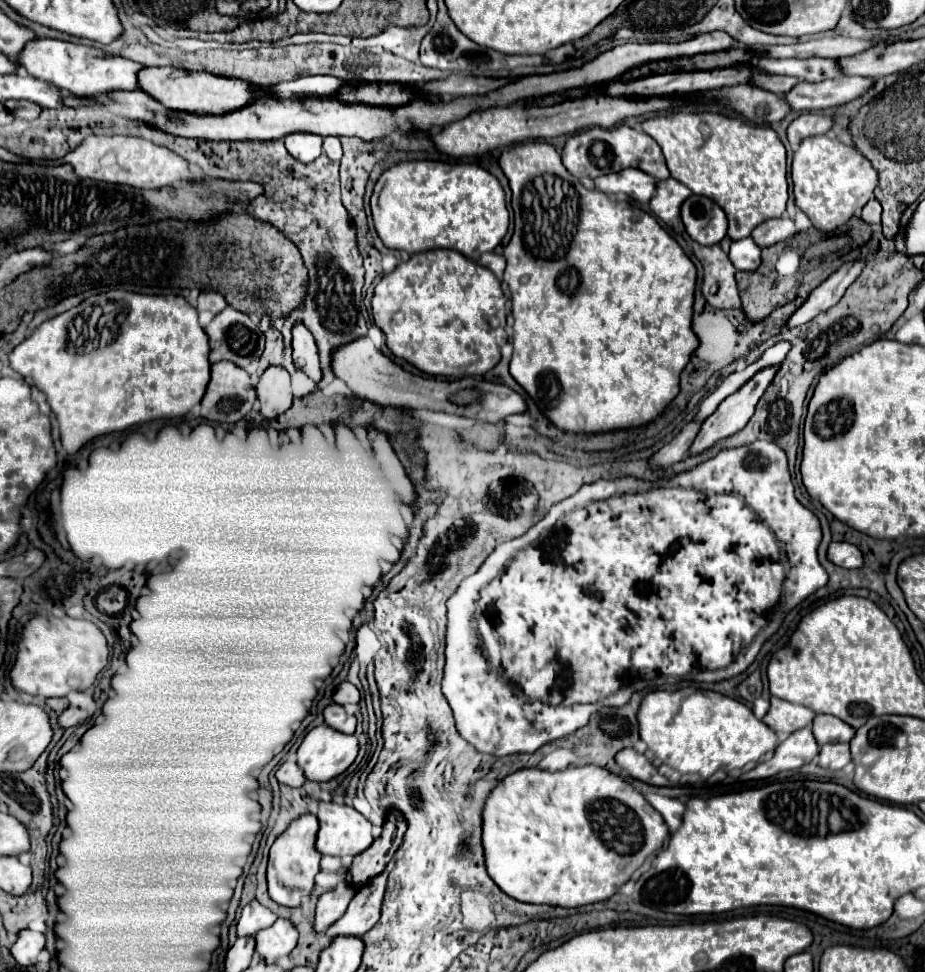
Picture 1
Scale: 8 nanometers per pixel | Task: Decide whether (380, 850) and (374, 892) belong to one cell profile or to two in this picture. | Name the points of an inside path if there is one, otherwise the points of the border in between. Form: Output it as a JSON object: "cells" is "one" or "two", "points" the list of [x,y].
{"cells":"two","points":[[357,887],[364,886],[374,876],[381,874],[395,857]]}

